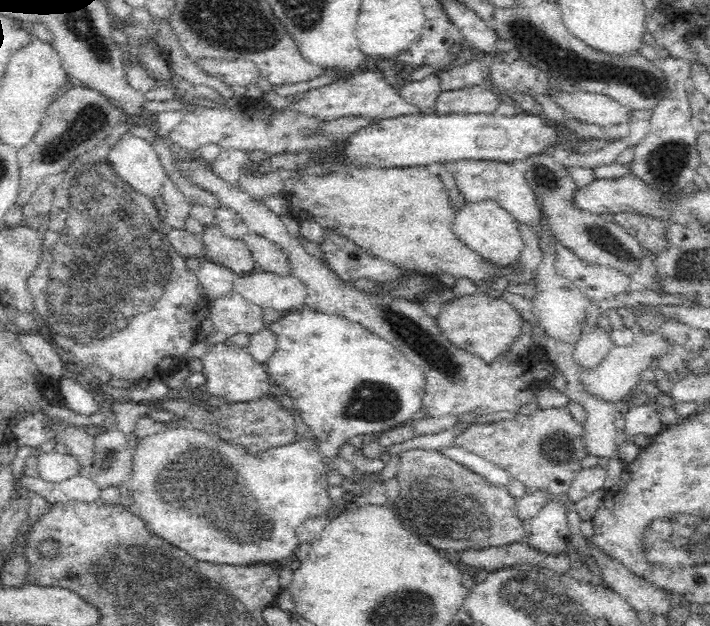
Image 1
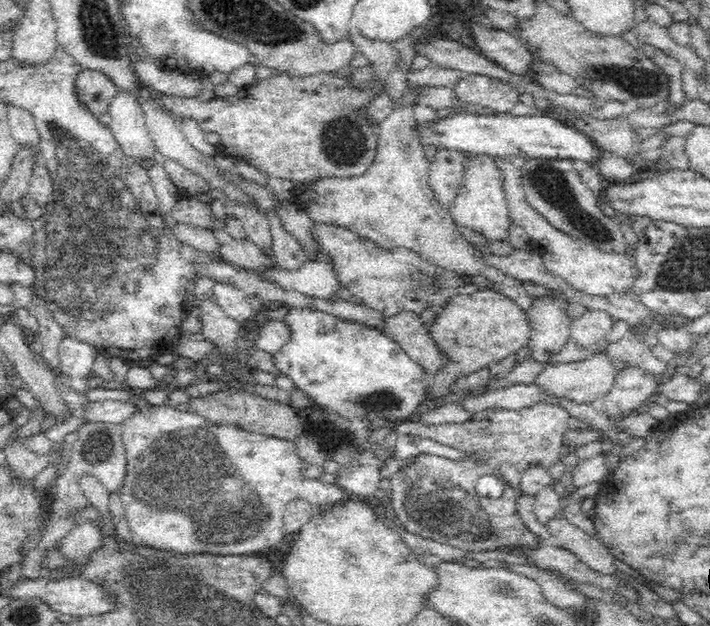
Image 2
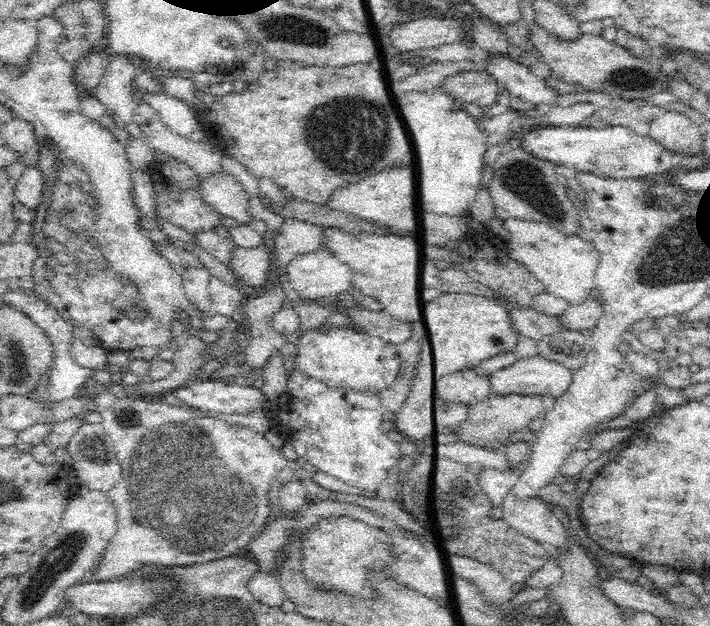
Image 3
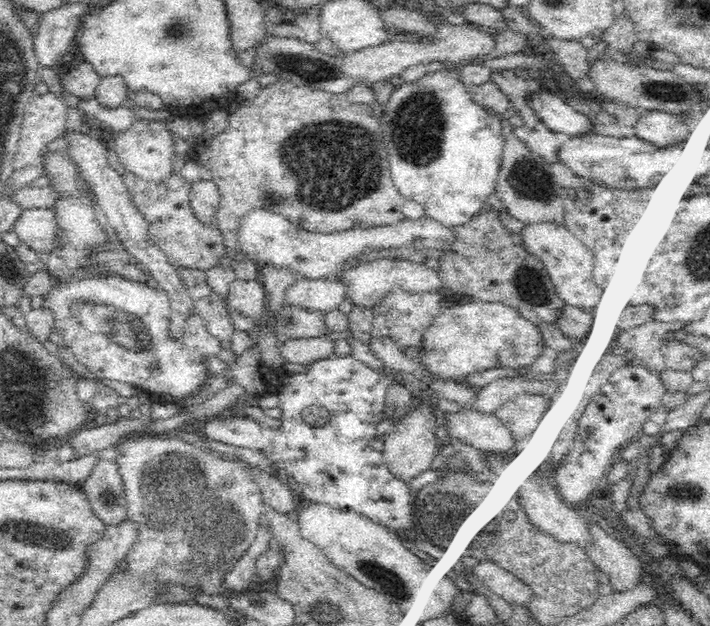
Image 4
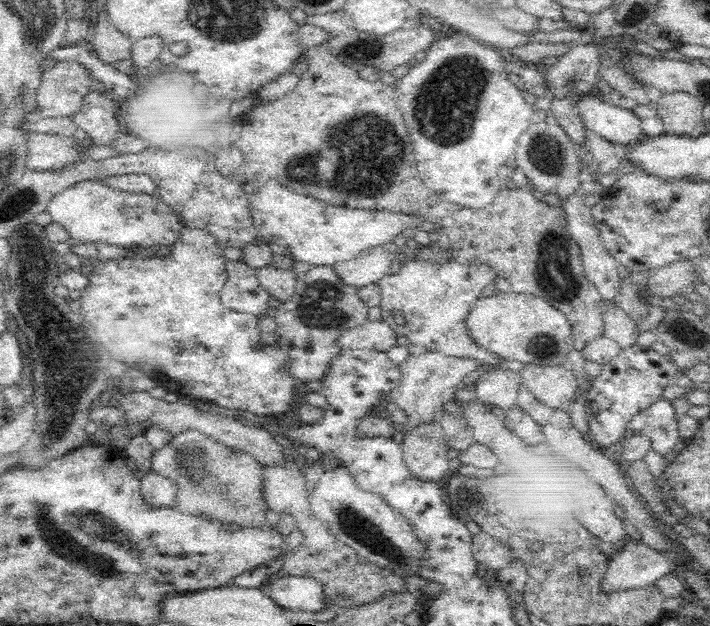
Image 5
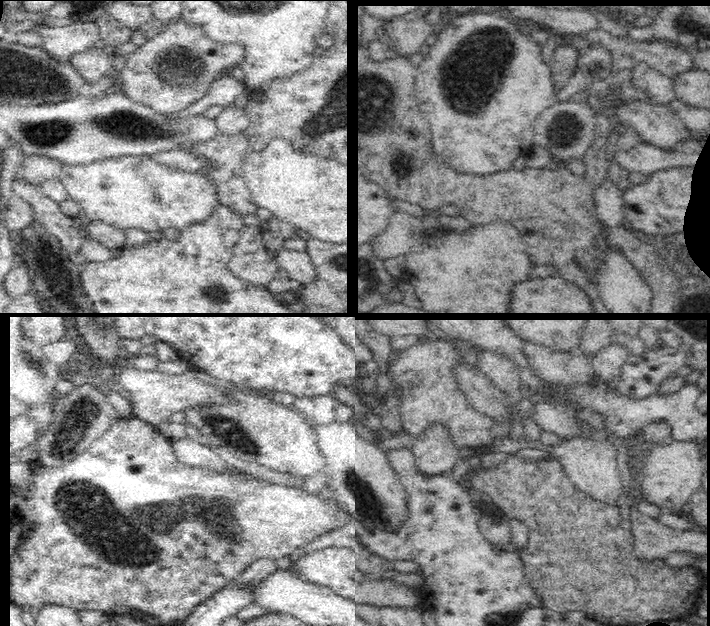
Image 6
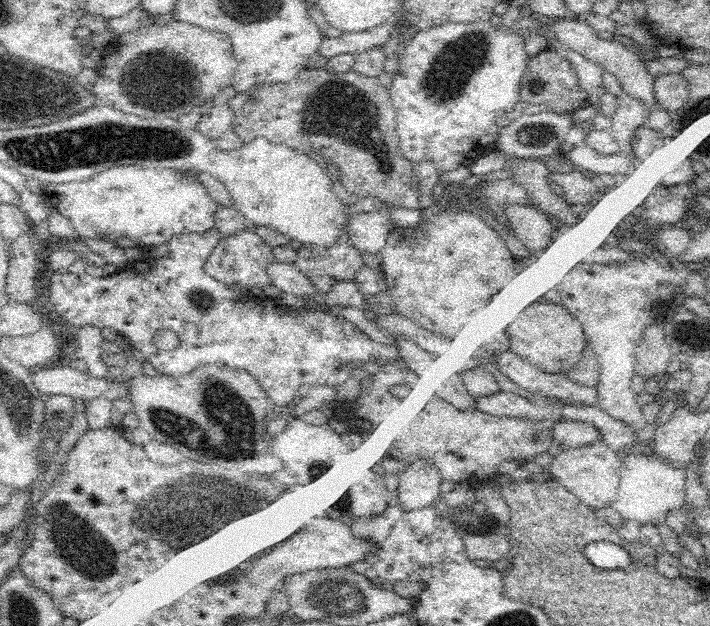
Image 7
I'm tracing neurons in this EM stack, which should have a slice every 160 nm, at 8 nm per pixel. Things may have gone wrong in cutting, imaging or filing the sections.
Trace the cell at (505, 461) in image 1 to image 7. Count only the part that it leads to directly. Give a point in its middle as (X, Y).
(518, 370)

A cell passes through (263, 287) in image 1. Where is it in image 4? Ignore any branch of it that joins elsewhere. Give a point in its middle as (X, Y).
(324, 295)

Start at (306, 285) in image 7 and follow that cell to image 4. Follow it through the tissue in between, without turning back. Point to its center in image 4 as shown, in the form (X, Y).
(249, 297)

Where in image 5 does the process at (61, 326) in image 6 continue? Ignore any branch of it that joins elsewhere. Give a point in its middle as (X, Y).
(1, 361)

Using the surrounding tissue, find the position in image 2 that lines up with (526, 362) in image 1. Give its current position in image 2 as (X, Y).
(518, 361)

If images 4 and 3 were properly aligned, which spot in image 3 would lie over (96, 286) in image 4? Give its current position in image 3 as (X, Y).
(102, 252)

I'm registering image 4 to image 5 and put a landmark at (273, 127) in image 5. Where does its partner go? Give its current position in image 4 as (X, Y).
(245, 145)

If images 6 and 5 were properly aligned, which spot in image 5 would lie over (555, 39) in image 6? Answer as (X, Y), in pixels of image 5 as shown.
(533, 55)

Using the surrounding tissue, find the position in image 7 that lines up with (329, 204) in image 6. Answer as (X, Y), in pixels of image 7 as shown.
(309, 214)

